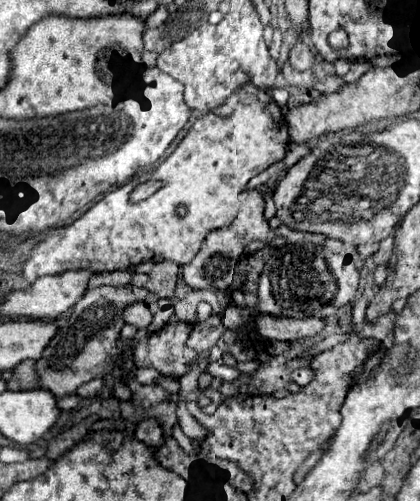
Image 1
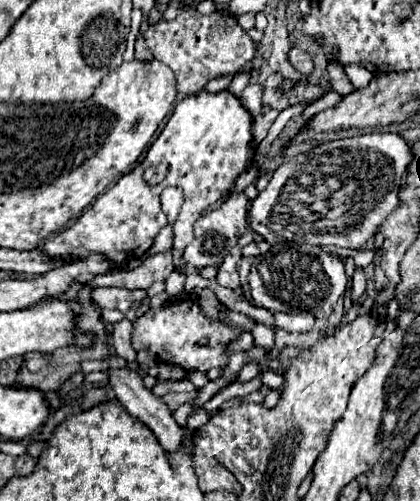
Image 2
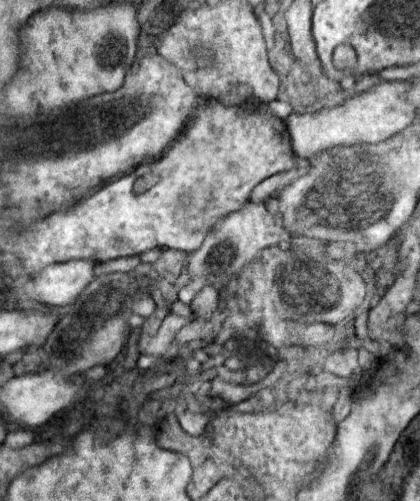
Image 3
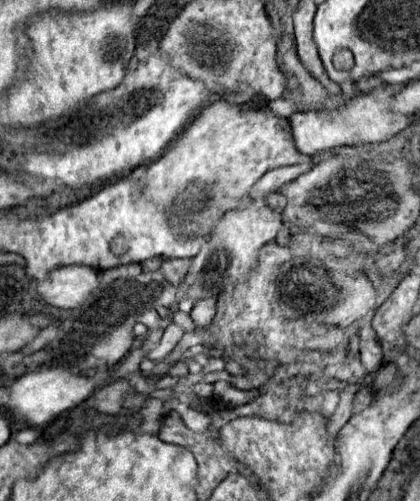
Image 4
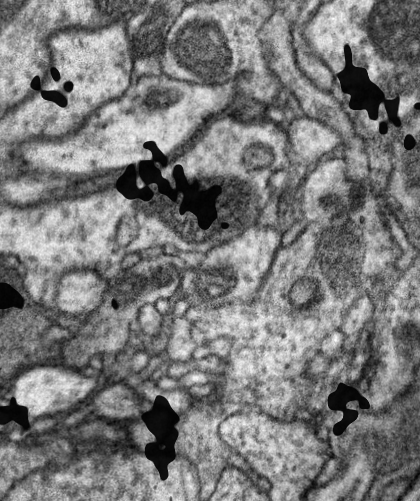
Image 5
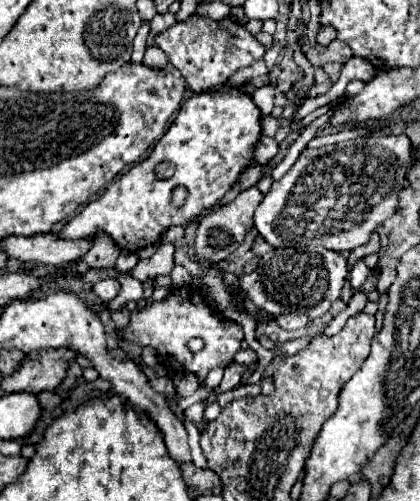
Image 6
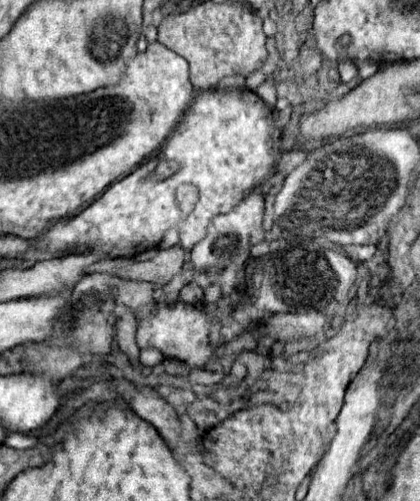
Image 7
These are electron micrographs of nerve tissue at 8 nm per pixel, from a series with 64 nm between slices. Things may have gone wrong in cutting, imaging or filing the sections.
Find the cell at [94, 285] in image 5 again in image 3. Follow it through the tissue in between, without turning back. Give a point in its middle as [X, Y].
[55, 286]

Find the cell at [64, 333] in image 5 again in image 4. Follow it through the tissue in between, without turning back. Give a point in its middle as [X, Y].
[48, 335]

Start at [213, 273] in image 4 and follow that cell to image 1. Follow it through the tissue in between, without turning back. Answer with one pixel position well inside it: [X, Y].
[225, 253]

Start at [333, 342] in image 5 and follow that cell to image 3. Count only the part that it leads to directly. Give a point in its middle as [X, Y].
[317, 334]

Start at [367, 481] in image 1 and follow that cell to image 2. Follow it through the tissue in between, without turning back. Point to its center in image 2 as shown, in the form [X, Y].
[349, 493]

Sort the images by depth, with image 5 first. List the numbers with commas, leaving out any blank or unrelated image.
5, 4, 3, 1, 7, 2, 6

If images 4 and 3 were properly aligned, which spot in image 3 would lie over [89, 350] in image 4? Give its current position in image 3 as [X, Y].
[87, 347]

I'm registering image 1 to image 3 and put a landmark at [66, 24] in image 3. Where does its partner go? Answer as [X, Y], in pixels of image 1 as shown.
[66, 37]

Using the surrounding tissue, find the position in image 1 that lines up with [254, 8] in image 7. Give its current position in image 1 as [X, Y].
[251, 1]

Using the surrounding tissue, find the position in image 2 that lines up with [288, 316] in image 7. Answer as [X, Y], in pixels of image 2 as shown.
[285, 317]

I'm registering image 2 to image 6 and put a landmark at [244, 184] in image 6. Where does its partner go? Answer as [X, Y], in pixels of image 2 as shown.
[229, 188]

